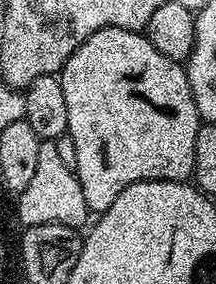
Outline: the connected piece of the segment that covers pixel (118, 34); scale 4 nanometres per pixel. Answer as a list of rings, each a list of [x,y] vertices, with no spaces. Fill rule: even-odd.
[[[105,26],[100,28],[100,32],[92,32],[92,36],[88,36],[88,40],[84,40],[84,44],[80,44],[80,48],[76,48],[76,52],[72,52],[72,56],[68,56],[68,60],[60,71],[60,77],[64,88],[64,101],[68,107],[68,139],[70,138],[71,144],[74,145],[72,165],[74,173],[80,180],[80,188],[84,188],[87,211],[107,210],[112,204],[112,200],[116,200],[116,196],[120,196],[120,192],[124,192],[124,188],[137,182],[186,182],[193,175],[194,161],[196,160],[196,136],[200,119],[196,100],[192,96],[192,88],[188,84],[186,67],[183,63],[174,62],[168,56],[164,56],[164,52],[156,52],[156,48],[152,48],[145,33],[125,30],[119,26]]]

